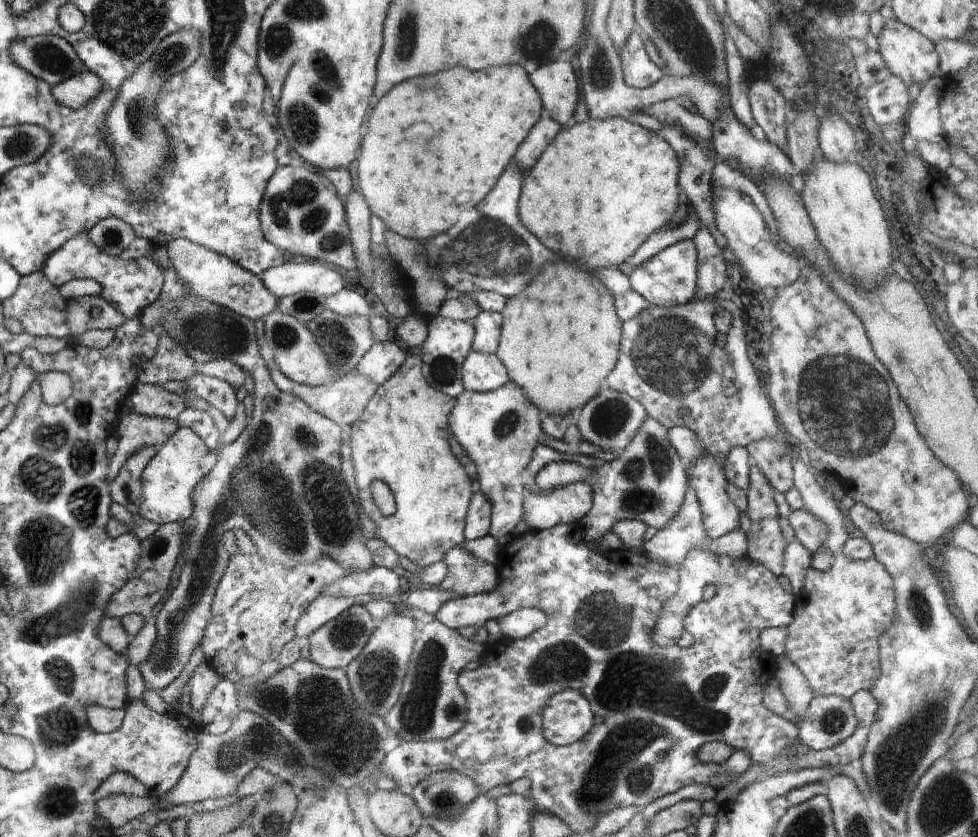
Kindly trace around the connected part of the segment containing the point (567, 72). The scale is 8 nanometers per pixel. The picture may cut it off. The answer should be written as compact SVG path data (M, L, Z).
M556 60L545 65L540 65L535 72L529 74L530 82L538 90L543 102L545 113L556 122L566 127L568 121L573 117L578 104L578 86L570 61Z

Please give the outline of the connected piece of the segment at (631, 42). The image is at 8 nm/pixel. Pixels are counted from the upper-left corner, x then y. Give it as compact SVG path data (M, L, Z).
M634 30L623 44L619 57L623 79L628 86L639 89L652 86L665 73L648 58L644 43Z

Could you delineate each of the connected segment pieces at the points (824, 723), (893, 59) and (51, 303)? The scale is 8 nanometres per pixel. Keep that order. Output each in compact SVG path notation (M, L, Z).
M820 695L810 701L797 736L804 748L821 751L845 741L857 726L850 699Z
M887 19L877 36L879 53L892 74L900 77L908 87L911 84L924 84L932 75L939 74L939 56L931 40L898 19Z
M42 271L30 273L21 277L16 292L1 302L4 316L16 318L22 325L22 332L33 337L54 336L62 339L68 336L66 326L66 300L58 294L54 284Z

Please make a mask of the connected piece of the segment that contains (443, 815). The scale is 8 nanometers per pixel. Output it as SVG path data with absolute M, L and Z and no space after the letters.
M447 770L430 773L411 792L424 818L444 821L456 819L480 794L477 784L468 777Z

